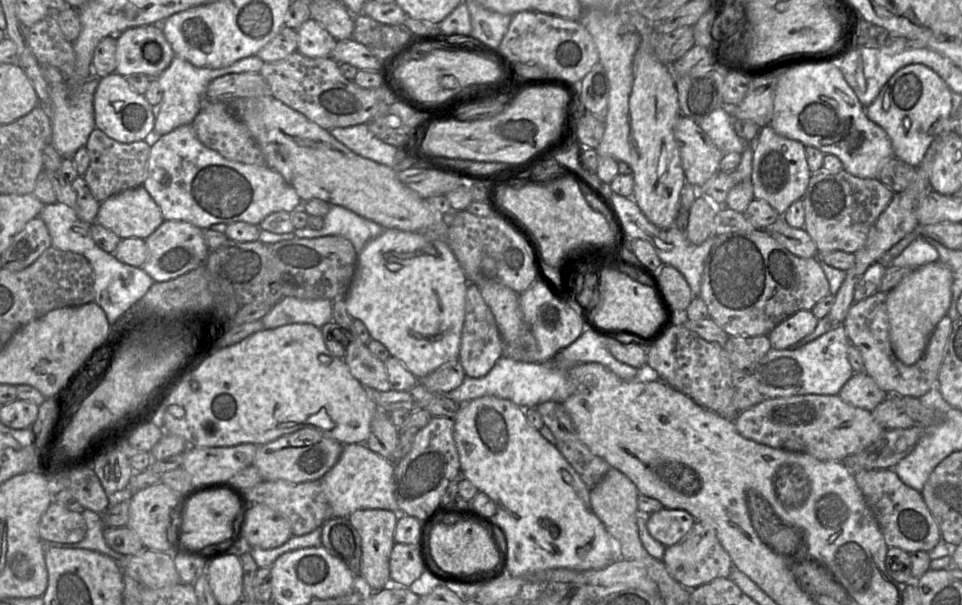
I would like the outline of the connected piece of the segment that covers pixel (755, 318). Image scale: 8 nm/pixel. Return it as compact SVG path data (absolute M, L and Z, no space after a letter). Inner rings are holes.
M757 229L715 236L715 242L704 263L700 288L700 298L705 302L710 318L730 337L768 336L786 318L801 310L811 310L829 294L829 282L817 257L795 256L766 230Z

